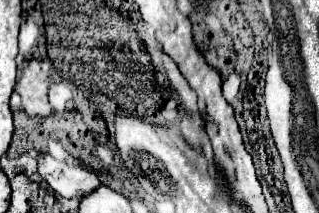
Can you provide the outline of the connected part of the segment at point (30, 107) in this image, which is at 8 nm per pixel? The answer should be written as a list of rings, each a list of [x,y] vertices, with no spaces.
[[[30,61],[28,67],[22,71],[22,77],[16,85],[18,93],[22,95],[24,111],[30,117],[50,117],[52,105],[48,101],[48,89],[50,89],[50,77],[42,71],[38,61]]]

